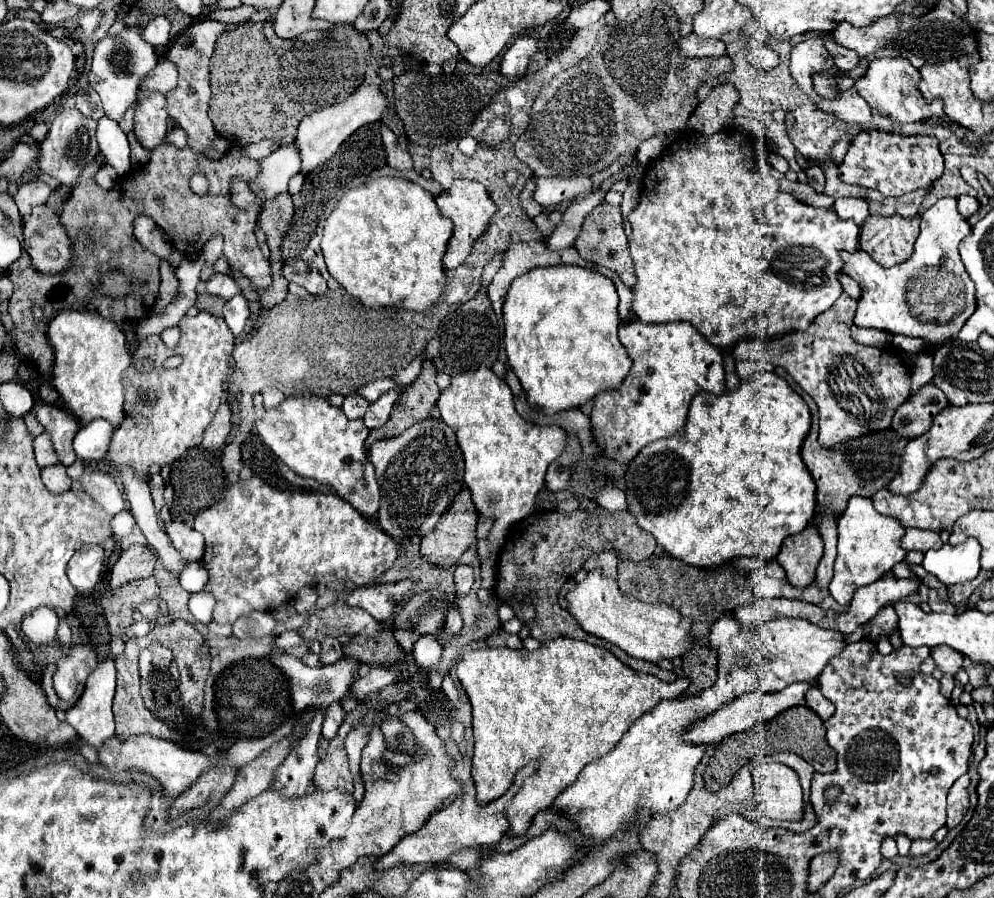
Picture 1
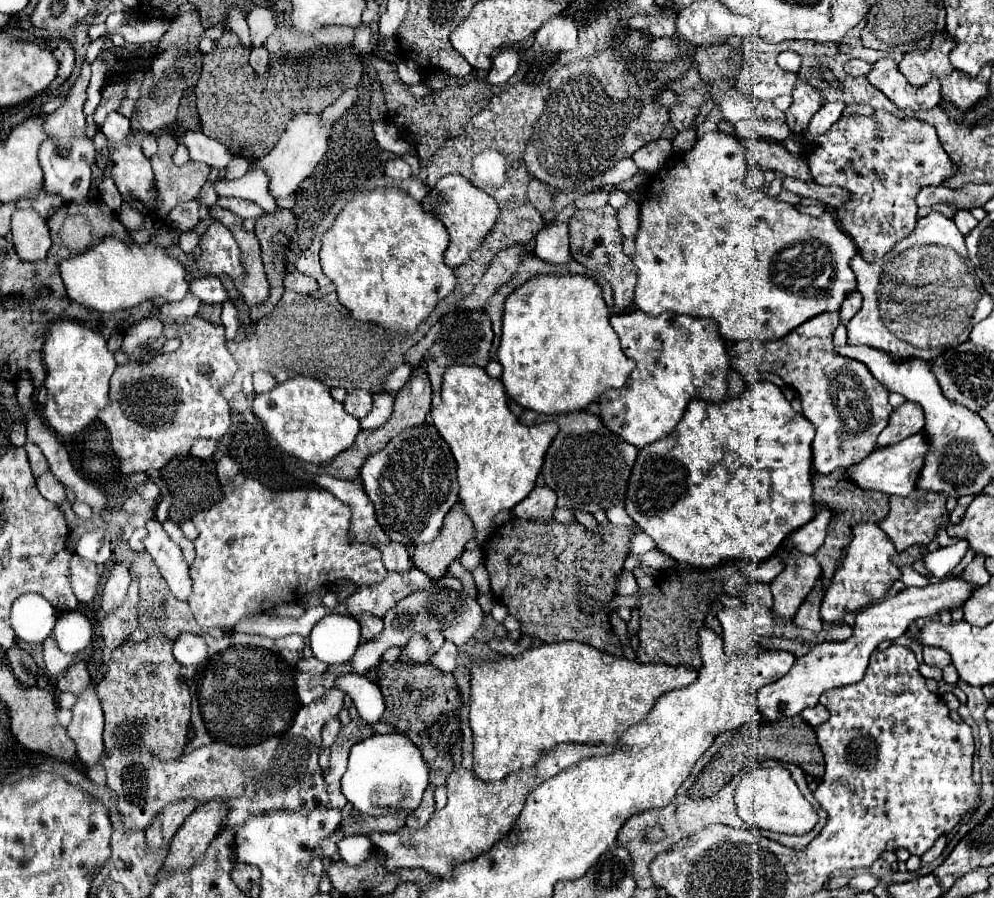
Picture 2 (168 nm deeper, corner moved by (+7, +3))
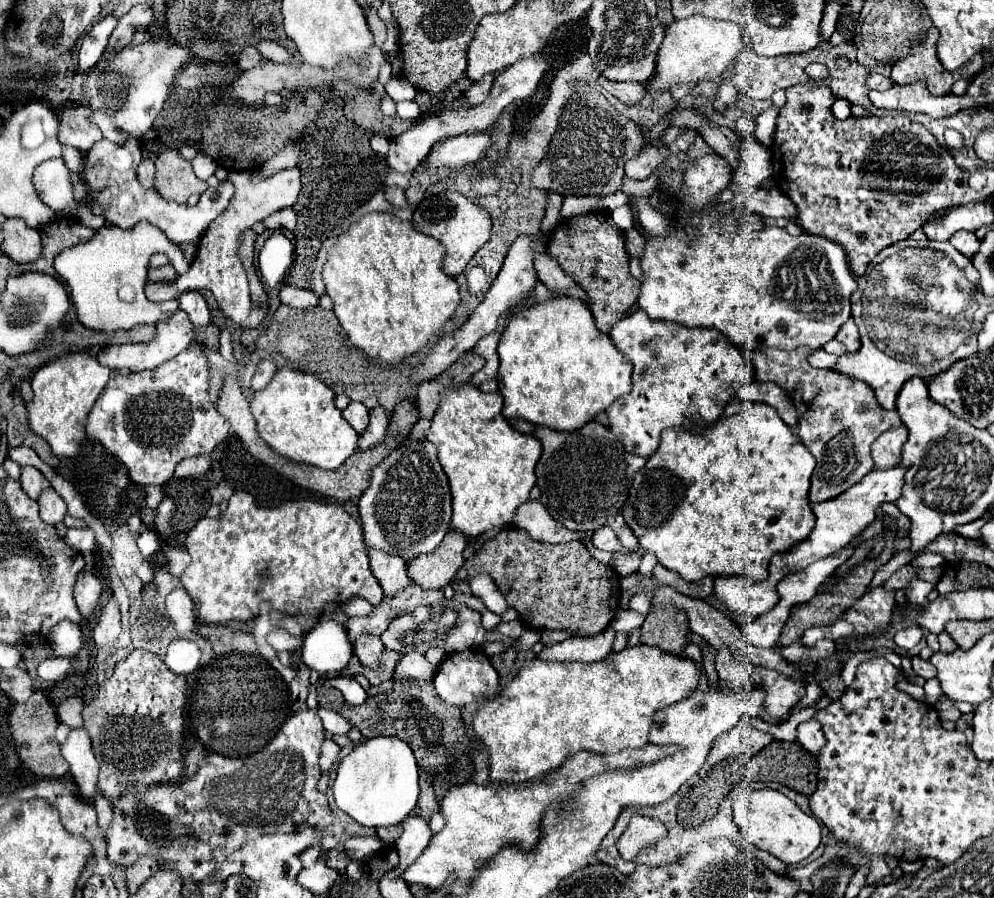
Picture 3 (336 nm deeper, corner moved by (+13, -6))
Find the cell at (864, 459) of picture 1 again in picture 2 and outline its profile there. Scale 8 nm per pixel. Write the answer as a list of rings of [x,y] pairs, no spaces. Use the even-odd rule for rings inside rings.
[[[841,467],[839,471],[833,471],[831,475],[823,475],[813,471],[813,501],[817,505],[827,505],[833,513],[831,521],[829,521],[829,529],[827,529],[827,537],[825,543],[821,545],[821,549],[815,553],[815,559],[819,559],[821,567],[823,567],[823,587],[829,585],[829,579],[833,575],[833,571],[837,569],[837,559],[843,551],[843,547],[849,543],[851,537],[851,527],[857,523],[879,523],[885,515],[887,515],[887,497],[879,497],[877,491],[863,491],[859,489],[853,481],[847,479],[847,469]]]

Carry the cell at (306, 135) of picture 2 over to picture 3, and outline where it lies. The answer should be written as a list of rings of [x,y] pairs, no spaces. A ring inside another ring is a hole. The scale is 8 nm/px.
[[[289,168],[279,174],[273,174],[271,178],[255,178],[251,180],[251,172],[231,172],[229,178],[235,184],[235,196],[231,198],[229,206],[209,224],[205,236],[199,240],[197,248],[197,258],[193,260],[191,268],[177,276],[173,282],[167,284],[155,284],[149,282],[145,286],[147,298],[153,302],[163,302],[177,298],[179,294],[187,290],[209,290],[213,292],[221,312],[235,322],[241,328],[247,328],[247,318],[251,312],[251,298],[249,298],[249,286],[247,286],[247,274],[243,264],[239,262],[239,246],[241,246],[241,236],[245,230],[249,230],[255,222],[263,222],[267,216],[271,216],[277,210],[289,208],[297,202],[299,190],[301,190],[301,172],[299,168]]]

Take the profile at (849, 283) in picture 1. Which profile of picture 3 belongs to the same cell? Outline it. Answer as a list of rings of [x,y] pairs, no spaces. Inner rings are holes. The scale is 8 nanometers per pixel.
[[[849,320],[849,322],[843,324],[843,328],[837,334],[837,340],[843,342],[849,352],[857,352],[857,348],[861,346],[861,342],[859,342],[859,332],[857,332],[857,326],[855,326],[853,320]]]

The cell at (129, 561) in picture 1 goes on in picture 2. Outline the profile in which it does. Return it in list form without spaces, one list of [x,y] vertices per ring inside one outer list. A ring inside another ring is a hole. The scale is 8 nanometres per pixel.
[[[129,561],[115,563],[115,567],[111,569],[109,579],[107,579],[105,587],[103,587],[103,609],[105,609],[105,613],[109,613],[111,609],[115,609],[117,605],[123,603],[129,583],[131,583]]]

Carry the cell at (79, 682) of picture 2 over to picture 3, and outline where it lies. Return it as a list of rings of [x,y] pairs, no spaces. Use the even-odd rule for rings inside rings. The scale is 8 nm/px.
[[[67,698],[59,704],[57,716],[63,724],[67,724],[69,728],[79,728],[83,726],[83,718],[81,718],[81,710],[83,710],[83,702],[81,698]]]

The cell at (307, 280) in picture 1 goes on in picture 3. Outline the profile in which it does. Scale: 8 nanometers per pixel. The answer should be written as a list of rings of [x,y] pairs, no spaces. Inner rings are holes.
[[[281,286],[279,298],[283,304],[297,308],[297,310],[307,310],[319,304],[319,296],[313,290],[305,290],[305,288],[295,288],[295,286]]]

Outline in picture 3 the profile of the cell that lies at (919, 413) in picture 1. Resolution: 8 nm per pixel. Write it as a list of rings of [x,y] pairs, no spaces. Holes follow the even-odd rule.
[[[903,426],[883,432],[871,446],[875,468],[893,468],[901,462],[901,448],[907,440],[907,430]]]

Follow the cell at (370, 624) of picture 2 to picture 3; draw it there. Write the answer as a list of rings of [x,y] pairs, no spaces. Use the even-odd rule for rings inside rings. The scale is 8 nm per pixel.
[[[365,634],[365,636],[357,638],[357,642],[355,642],[355,654],[359,656],[361,664],[367,668],[373,668],[373,670],[381,668],[383,650],[385,650],[385,646],[383,646],[379,636]]]

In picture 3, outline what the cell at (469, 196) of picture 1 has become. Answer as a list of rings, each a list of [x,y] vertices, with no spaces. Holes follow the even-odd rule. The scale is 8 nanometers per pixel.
[[[441,192],[421,200],[417,210],[413,212],[413,226],[417,232],[437,238],[445,246],[443,256],[443,272],[447,276],[457,276],[465,270],[469,260],[475,252],[489,240],[491,236],[491,216],[481,206],[473,204],[473,200],[455,194],[455,192]]]

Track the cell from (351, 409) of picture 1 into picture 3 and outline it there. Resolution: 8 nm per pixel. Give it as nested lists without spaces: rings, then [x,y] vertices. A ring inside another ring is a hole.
[[[351,402],[351,404],[343,410],[343,418],[361,434],[361,432],[367,430],[369,410],[367,410],[361,402]]]

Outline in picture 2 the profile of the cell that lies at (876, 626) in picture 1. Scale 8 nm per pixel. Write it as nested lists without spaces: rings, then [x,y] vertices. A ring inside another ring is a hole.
[[[955,577],[949,581],[941,581],[927,587],[907,587],[899,591],[893,597],[885,597],[879,603],[873,603],[857,613],[857,621],[853,625],[853,635],[841,643],[821,643],[809,651],[809,655],[799,657],[793,665],[793,669],[781,677],[779,681],[765,685],[757,691],[757,707],[763,715],[763,719],[773,721],[781,715],[793,717],[799,715],[801,709],[817,705],[819,697],[827,689],[845,687],[859,683],[867,671],[867,663],[871,653],[877,649],[881,641],[893,641],[901,637],[911,623],[915,623],[917,617],[933,617],[941,609],[953,609],[957,605],[963,605],[973,593],[973,585]]]

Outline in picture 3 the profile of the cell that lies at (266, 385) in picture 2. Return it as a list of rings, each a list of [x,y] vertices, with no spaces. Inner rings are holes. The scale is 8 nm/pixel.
[[[263,358],[263,360],[259,362],[255,374],[253,374],[253,382],[251,382],[253,390],[261,390],[261,388],[265,388],[265,384],[269,384],[269,380],[273,378],[275,372],[277,372],[277,366],[275,366],[273,358]]]

